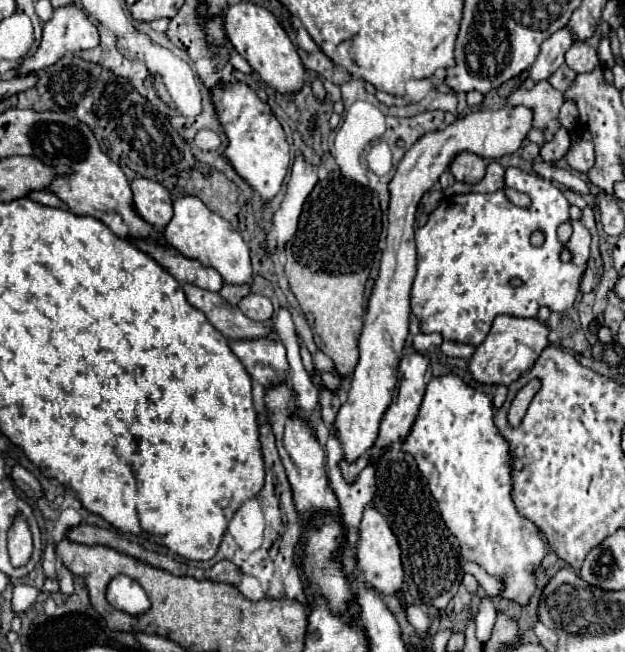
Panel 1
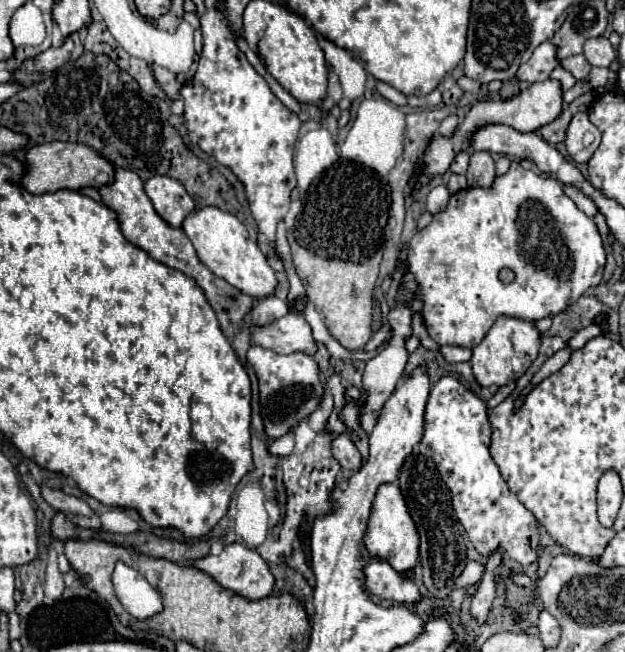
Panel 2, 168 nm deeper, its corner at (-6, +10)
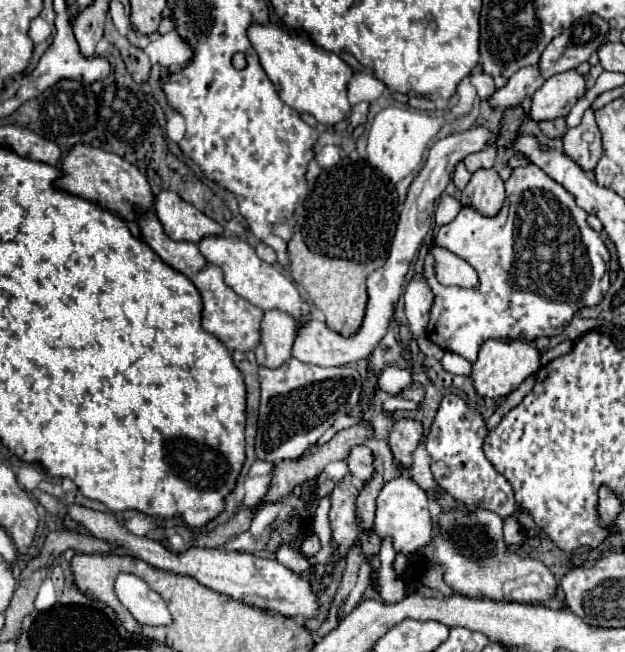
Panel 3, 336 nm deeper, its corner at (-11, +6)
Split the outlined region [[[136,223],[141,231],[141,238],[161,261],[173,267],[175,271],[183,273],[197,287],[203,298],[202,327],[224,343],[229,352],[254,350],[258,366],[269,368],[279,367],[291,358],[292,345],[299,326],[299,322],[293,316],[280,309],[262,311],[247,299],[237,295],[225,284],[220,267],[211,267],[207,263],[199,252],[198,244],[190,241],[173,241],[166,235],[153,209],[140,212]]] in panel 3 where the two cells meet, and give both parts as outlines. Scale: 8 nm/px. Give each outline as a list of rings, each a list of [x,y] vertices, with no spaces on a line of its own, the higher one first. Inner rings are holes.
[[[154,210],[140,212],[136,223],[141,231],[141,238],[153,249],[161,261],[173,267],[175,271],[183,273],[197,287],[203,298],[202,327],[213,333],[219,341],[224,343],[229,352],[250,351],[256,349],[260,338],[260,322],[264,311],[237,295],[231,287],[225,284],[220,267],[211,267],[205,257],[199,252],[199,246],[190,241],[173,241],[168,237],[159,222]]]
[[[283,310],[264,311],[259,344],[254,349],[258,366],[276,368],[289,360],[298,326],[299,322]]]

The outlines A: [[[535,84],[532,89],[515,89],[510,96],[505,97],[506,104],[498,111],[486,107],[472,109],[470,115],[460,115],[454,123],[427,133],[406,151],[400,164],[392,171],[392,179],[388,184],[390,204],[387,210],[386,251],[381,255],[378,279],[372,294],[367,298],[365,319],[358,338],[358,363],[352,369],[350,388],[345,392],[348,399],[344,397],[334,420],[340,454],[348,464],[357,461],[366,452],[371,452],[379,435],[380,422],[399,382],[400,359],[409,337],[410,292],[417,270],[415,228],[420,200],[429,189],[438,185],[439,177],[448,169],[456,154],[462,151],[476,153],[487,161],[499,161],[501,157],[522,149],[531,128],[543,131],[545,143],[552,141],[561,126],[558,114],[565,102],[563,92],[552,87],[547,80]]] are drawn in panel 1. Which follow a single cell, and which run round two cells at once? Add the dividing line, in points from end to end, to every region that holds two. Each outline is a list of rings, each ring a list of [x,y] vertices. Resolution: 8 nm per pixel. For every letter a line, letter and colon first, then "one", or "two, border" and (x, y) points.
A: two, border (505, 106), (520, 104), (525, 106), (531, 112), (532, 127)

